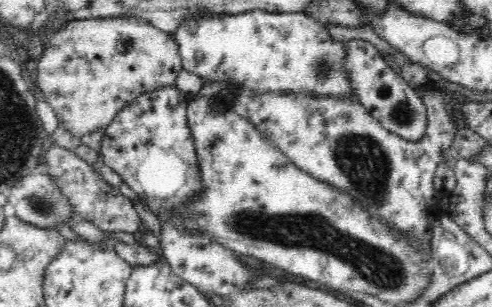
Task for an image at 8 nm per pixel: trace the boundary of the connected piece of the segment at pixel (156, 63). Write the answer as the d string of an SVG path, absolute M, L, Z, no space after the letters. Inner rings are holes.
M87 18L69 21L49 38L37 64L37 88L69 134L81 138L109 126L128 102L150 90L175 85L182 58L172 33L166 33L141 18Z

